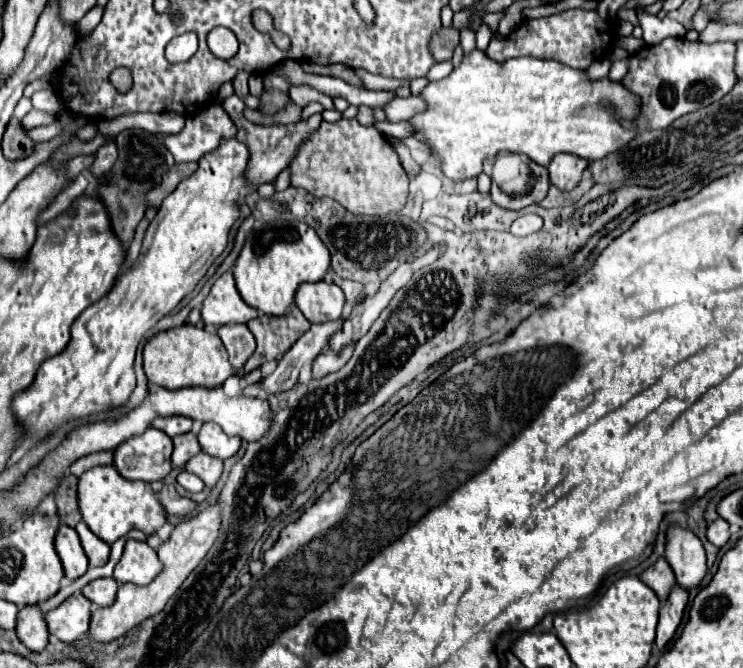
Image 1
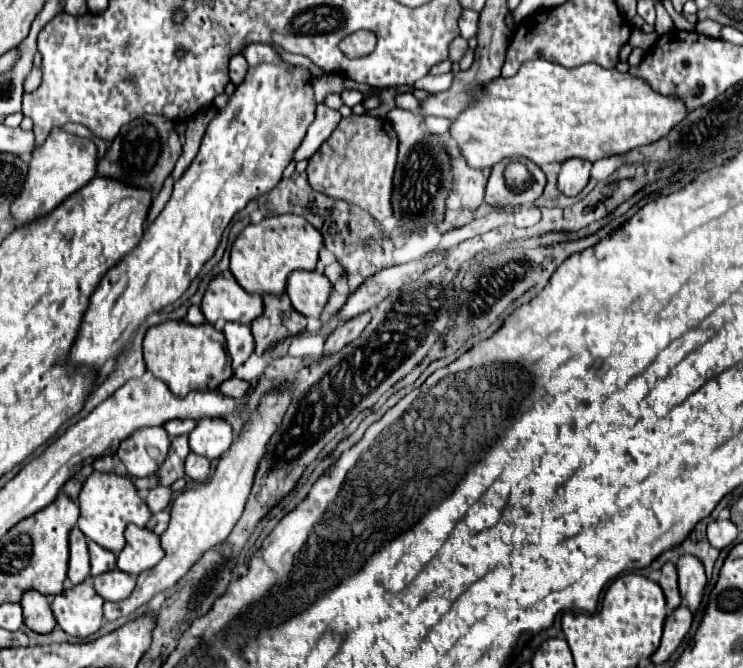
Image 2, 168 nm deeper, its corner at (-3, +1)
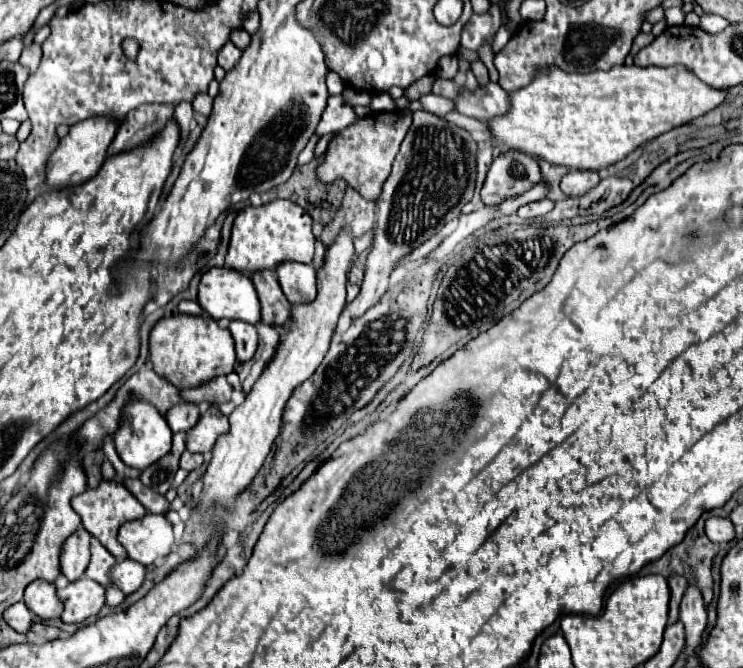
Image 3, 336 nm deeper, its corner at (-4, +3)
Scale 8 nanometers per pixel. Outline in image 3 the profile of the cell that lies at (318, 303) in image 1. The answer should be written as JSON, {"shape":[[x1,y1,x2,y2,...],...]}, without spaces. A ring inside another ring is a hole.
{"shape":[[284,262,276,268,278,282,290,304,306,304,316,298,316,270,300,262]]}

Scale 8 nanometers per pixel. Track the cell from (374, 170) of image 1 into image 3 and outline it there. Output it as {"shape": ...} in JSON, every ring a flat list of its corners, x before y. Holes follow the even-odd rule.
{"shape":[[410,110,384,112,384,114,378,112,378,114,370,114,368,118,360,118,356,124,344,128,332,138,326,158,318,168,318,178,326,184,334,182,336,178,342,178,346,180,346,184,354,186,364,198,376,200,382,190,382,184,390,174,394,156,398,154,400,142,404,140,410,124,412,124]]}

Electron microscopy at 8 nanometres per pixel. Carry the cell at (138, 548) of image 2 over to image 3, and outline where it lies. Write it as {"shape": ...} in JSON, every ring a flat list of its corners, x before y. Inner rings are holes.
{"shape":[[146,514,138,520,122,524,118,532,118,542,126,548,128,558,150,566,158,558,164,558,172,552,172,524,162,514]]}

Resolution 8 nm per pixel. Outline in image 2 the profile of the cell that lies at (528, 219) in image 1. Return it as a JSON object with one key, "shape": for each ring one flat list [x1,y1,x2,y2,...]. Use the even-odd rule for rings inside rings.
{"shape":[[521,208,513,214,513,222,517,228,529,228,535,226,541,220,541,212,539,208]]}

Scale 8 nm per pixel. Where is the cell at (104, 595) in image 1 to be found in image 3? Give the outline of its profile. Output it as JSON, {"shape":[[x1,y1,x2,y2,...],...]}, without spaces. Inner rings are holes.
{"shape":[[128,558,114,564,114,568,110,570,112,584,118,586,124,594,132,594,134,590,138,590,140,584,144,582,144,574,146,568,142,564,136,564,136,560,128,560]]}

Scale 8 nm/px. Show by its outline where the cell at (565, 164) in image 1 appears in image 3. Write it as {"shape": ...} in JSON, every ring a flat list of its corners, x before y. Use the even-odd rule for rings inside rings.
{"shape":[[570,170,562,182,560,190,566,196,584,196,588,190,592,190,600,182,596,172,580,172,580,170]]}

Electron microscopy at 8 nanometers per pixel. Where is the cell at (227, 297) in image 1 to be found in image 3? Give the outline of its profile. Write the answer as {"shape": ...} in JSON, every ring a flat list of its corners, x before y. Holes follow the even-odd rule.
{"shape":[[232,268,206,270,198,286,198,302,214,320,228,318,228,320,244,320,248,324,256,324,260,320,260,302,250,276,236,272]]}

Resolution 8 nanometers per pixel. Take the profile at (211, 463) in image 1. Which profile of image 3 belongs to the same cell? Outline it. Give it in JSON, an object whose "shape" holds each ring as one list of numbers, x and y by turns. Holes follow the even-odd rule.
{"shape":[[186,450,186,452,182,454,182,458,180,458,180,468,192,472,192,470,200,468,202,462,204,462,204,460,202,460,202,454,192,454,192,452]]}

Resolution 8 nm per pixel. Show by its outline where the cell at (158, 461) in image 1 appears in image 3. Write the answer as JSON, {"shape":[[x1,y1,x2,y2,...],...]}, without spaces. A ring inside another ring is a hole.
{"shape":[[132,398,122,408,122,420,120,420,120,426,114,434,114,444,116,444,116,452,118,452,120,460,126,466,144,470,150,464,154,464,156,460,160,460,164,454,170,452,172,430,168,428,166,418,160,412,156,412,156,406]]}

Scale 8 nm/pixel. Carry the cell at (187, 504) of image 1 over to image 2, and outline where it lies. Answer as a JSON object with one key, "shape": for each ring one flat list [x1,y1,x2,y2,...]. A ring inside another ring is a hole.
{"shape":[[155,486,147,496,147,506,151,508,151,512,159,512,159,510,165,510,171,502,171,494,173,490,169,486]]}

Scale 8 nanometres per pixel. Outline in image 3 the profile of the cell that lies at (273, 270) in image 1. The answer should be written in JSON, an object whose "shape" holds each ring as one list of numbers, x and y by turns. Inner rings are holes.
{"shape":[[272,200,258,208,246,206,234,220,226,264,234,270,248,272,276,268,284,260,304,260,304,264,312,264,314,242,316,238,312,234,312,218,298,204,290,200]]}

